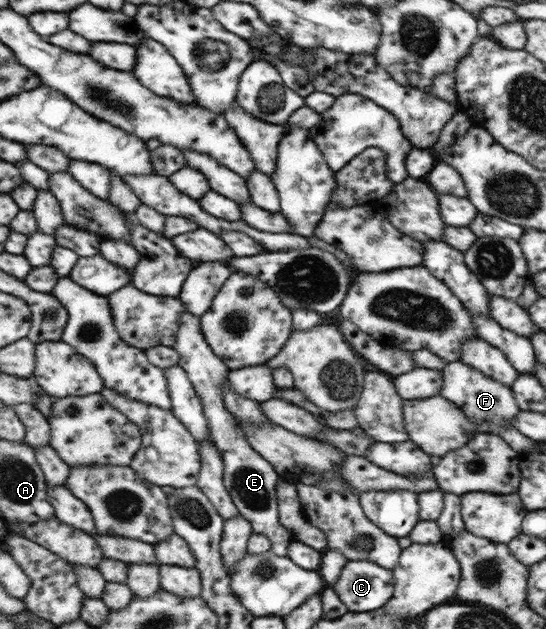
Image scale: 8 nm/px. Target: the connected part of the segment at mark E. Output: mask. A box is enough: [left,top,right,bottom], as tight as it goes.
[172,310,294,557]

